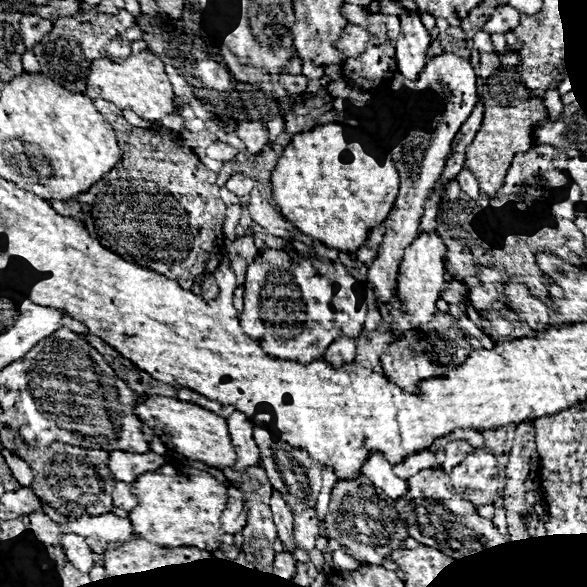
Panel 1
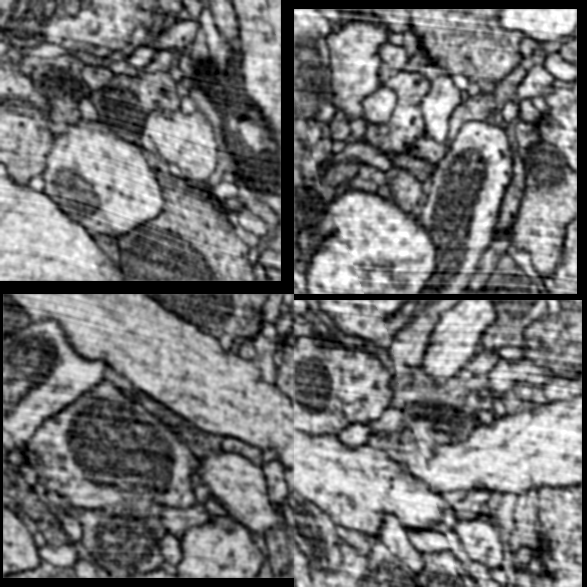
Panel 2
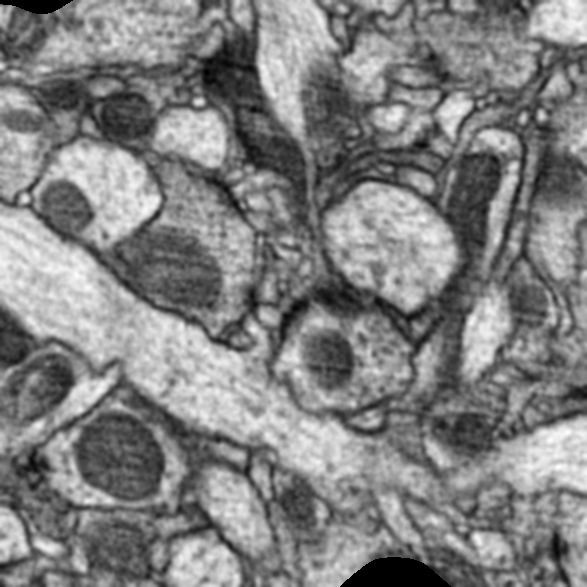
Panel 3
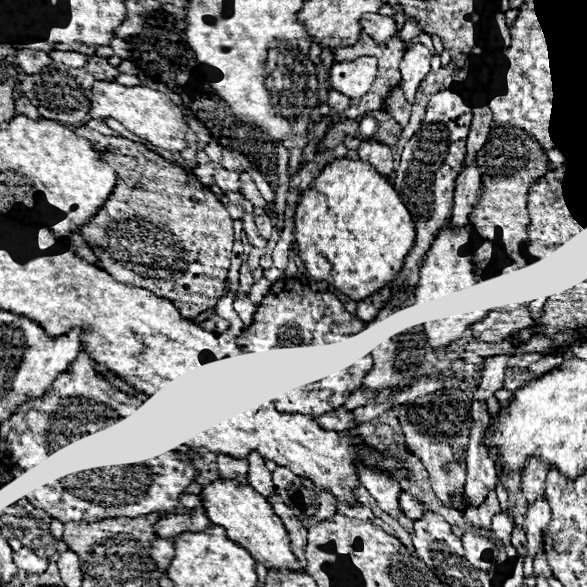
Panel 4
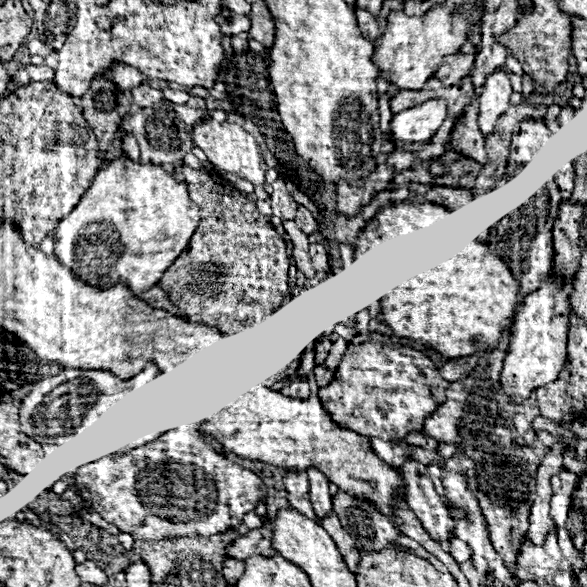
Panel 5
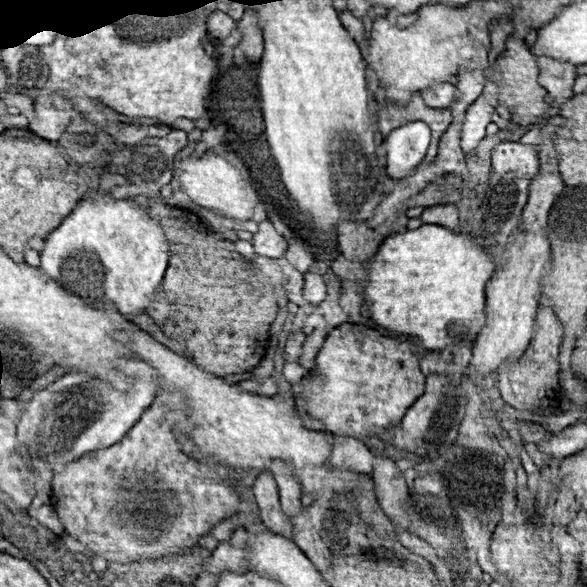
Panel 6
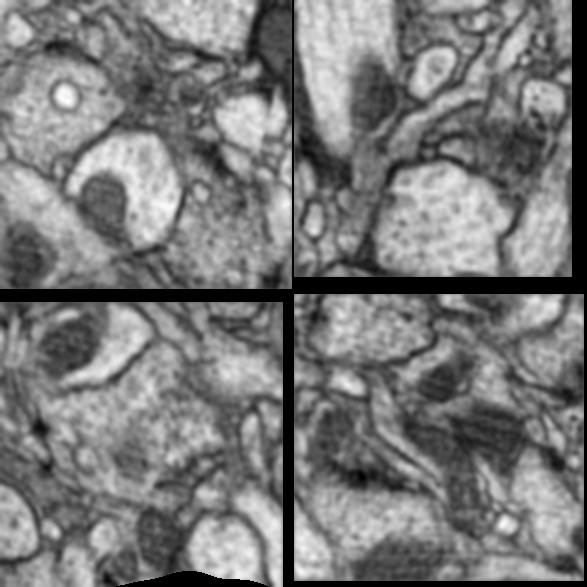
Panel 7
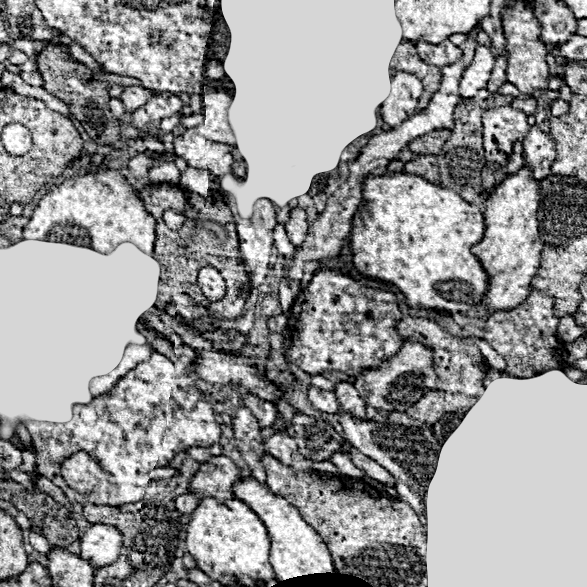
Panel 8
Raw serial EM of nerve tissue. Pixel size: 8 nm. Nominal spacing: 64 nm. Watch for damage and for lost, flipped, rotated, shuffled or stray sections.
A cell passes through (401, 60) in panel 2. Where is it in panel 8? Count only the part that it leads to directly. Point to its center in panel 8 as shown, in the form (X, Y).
(443, 54)

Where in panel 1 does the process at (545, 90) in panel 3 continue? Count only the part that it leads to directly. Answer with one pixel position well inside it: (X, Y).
(506, 18)

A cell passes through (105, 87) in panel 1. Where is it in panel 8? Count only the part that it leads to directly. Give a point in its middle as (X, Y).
(215, 117)

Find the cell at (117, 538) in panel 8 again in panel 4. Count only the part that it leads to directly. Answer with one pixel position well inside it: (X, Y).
(68, 565)

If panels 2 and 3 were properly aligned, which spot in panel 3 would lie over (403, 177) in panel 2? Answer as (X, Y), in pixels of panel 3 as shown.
(416, 170)

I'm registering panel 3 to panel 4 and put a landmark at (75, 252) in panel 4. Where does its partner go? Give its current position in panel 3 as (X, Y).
(120, 278)

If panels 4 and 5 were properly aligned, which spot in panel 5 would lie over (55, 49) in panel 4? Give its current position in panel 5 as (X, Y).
(161, 84)

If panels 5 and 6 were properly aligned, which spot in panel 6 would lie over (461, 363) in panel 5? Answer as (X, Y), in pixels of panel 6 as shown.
(436, 354)

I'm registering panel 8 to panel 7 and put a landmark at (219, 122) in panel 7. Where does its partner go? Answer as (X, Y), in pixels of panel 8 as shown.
(181, 152)

